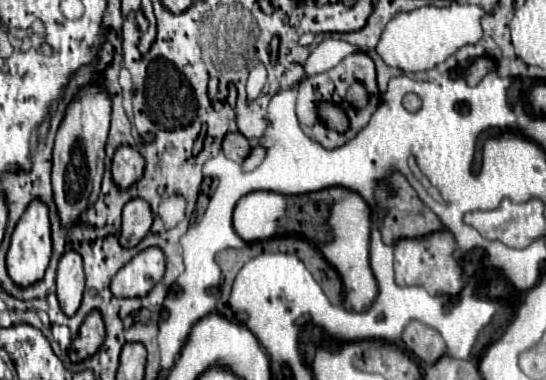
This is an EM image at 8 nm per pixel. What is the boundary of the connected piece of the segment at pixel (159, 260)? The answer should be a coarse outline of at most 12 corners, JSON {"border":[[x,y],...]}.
{"border":[[160,248],[138,252],[112,278],[118,298],[146,296],[164,276]]}

